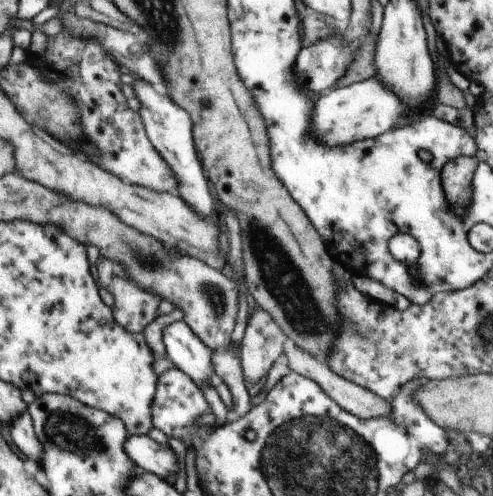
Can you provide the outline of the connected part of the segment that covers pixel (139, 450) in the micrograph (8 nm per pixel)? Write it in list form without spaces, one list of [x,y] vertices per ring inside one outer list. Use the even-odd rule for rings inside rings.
[[[129,435],[126,442],[126,453],[134,460],[139,469],[158,474],[161,478],[169,478],[179,472],[177,454],[169,445],[155,442],[151,436]]]

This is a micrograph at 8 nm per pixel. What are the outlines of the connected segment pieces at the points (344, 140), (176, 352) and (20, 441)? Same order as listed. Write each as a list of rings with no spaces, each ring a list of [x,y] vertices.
[[[369,78],[352,85],[336,88],[316,100],[313,128],[317,140],[330,147],[346,147],[354,142],[378,137],[407,121],[405,102],[391,92],[379,78]]]
[[[184,321],[172,322],[164,332],[168,358],[201,388],[216,381],[212,350]]]
[[[29,411],[16,417],[11,434],[17,442],[17,447],[29,458],[34,467],[41,468],[44,457],[44,446],[42,440],[37,436],[34,420]]]

